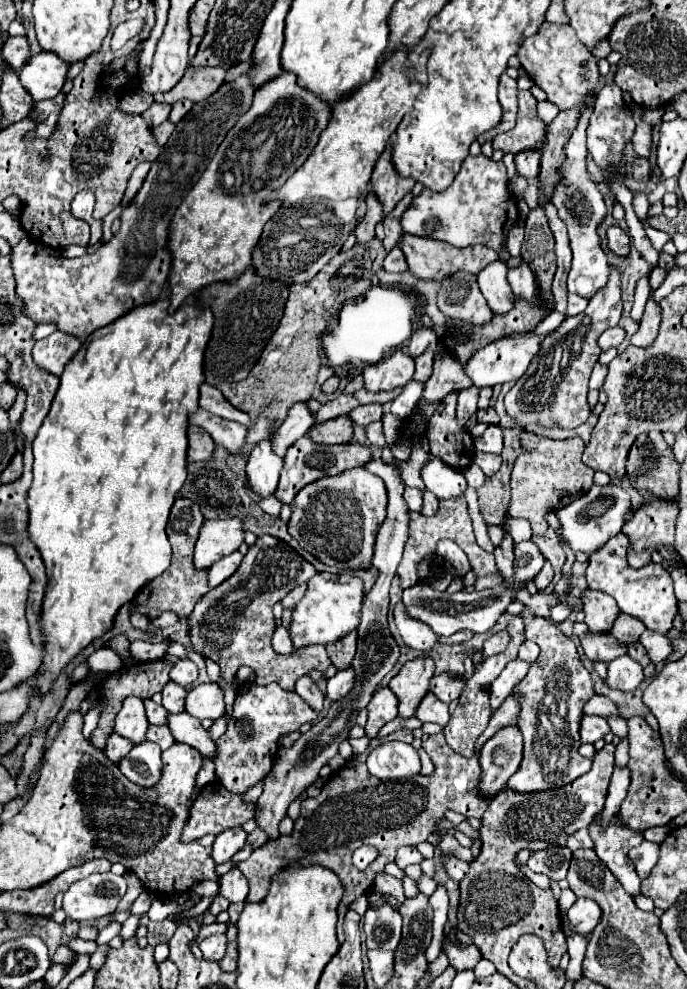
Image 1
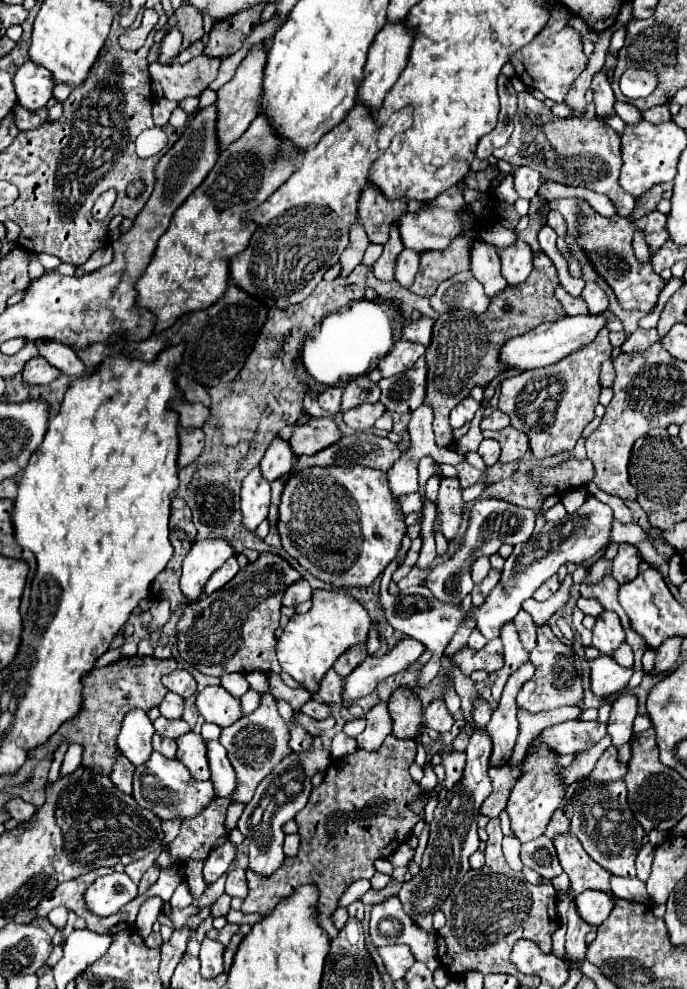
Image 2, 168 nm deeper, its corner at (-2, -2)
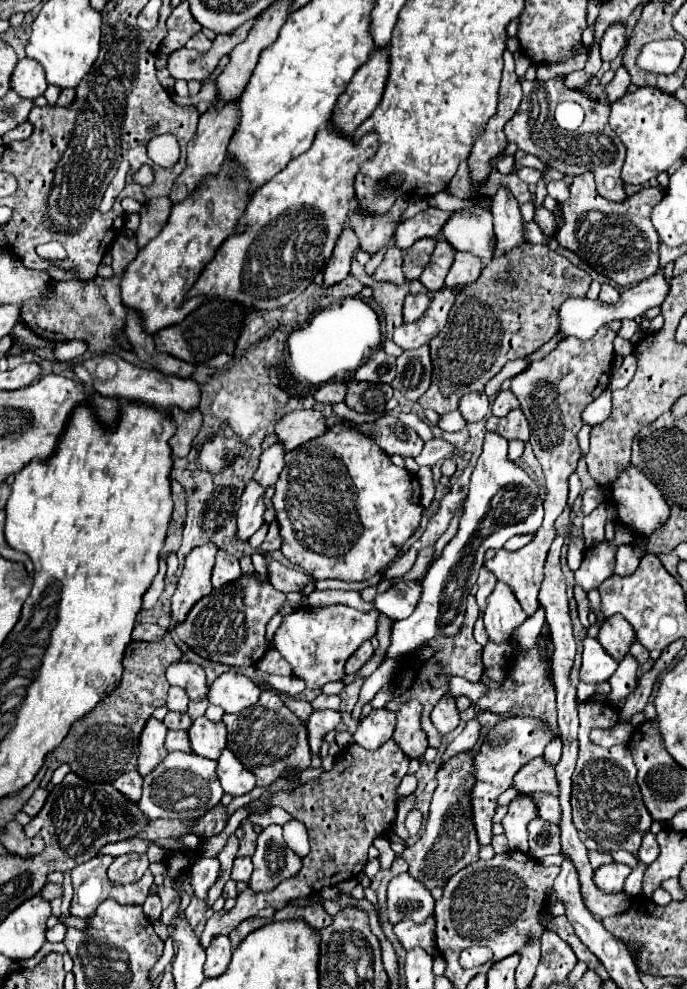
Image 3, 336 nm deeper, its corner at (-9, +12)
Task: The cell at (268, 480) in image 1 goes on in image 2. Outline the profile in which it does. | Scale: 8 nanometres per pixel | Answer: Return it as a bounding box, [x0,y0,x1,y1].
[241,466,271,530]

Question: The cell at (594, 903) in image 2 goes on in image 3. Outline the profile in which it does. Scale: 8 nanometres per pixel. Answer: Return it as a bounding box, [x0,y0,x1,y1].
[594,862,632,892]

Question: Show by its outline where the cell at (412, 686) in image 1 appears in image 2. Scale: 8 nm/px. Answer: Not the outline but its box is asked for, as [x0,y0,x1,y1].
[389,686,421,738]

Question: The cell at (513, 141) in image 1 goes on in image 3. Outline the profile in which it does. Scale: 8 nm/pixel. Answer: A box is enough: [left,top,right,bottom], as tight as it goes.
[504,76,626,202]

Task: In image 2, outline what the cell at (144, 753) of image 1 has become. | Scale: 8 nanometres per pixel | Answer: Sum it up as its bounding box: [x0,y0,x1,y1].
[133,752,215,820]

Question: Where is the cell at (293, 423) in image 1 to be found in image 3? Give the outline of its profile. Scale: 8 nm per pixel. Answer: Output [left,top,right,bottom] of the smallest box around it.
[254,444,284,488]

